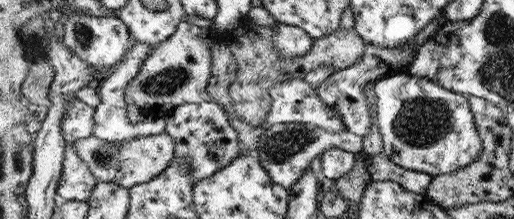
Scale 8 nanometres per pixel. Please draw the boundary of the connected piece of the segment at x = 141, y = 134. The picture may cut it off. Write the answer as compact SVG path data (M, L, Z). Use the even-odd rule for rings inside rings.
M137 41L130 49L128 57L119 64L116 72L105 80L101 89L103 102L97 107L95 115L97 124L95 135L106 141L128 141L129 139L144 138L146 136L160 135L166 131L166 117L146 118L142 123L134 123L129 116L129 103L126 101L125 91L130 82L140 73L144 62L151 56L153 46L150 43Z

